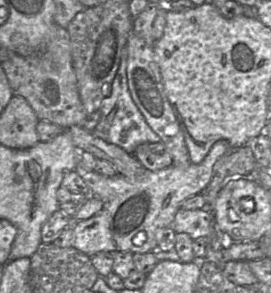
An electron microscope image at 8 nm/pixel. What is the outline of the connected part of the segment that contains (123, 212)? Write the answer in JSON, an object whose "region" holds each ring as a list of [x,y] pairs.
{"region":[[[226,140],[217,141],[200,164],[190,163],[187,167],[170,165],[158,171],[145,172],[132,178],[116,174],[112,177],[88,171],[81,162],[75,168],[93,192],[93,197],[103,202],[103,207],[93,217],[77,221],[72,225],[73,247],[92,257],[99,252],[154,252],[158,247],[157,233],[175,218],[184,200],[202,193],[210,183],[214,166],[219,158],[231,151]]]}

